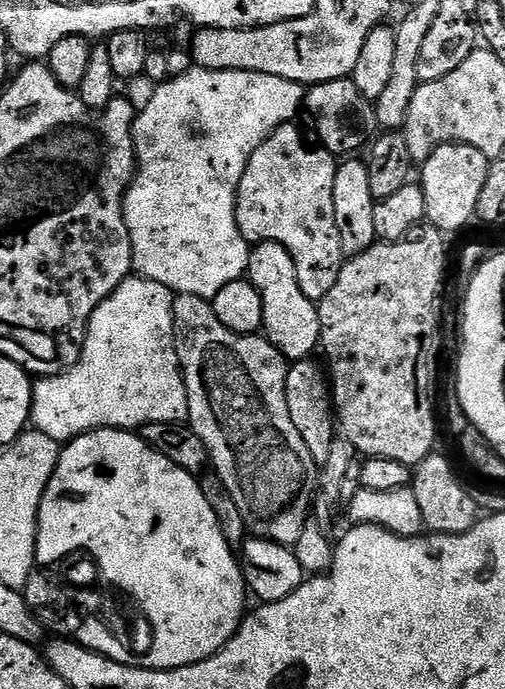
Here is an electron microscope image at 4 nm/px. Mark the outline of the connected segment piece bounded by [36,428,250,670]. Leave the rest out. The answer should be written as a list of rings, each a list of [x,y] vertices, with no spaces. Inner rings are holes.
[[[100,428],[97,432],[87,432],[76,437],[75,440],[67,441],[63,445],[58,466],[50,478],[50,482],[44,491],[44,497],[38,510],[38,526],[36,527],[36,563],[40,566],[52,566],[59,560],[75,557],[79,548],[92,548],[96,556],[100,556],[100,564],[104,564],[104,572],[116,580],[126,589],[126,594],[133,601],[140,603],[142,611],[148,615],[152,623],[152,649],[148,652],[147,667],[163,670],[165,668],[181,668],[202,662],[210,658],[214,653],[220,652],[230,642],[235,632],[239,632],[240,625],[244,623],[246,607],[244,603],[250,600],[250,593],[244,583],[244,569],[237,553],[226,542],[222,534],[222,526],[218,526],[218,518],[206,502],[206,494],[200,488],[200,480],[193,473],[182,470],[170,458],[158,454],[158,450],[150,447],[146,441],[141,440],[139,435],[132,430],[118,428]]]

